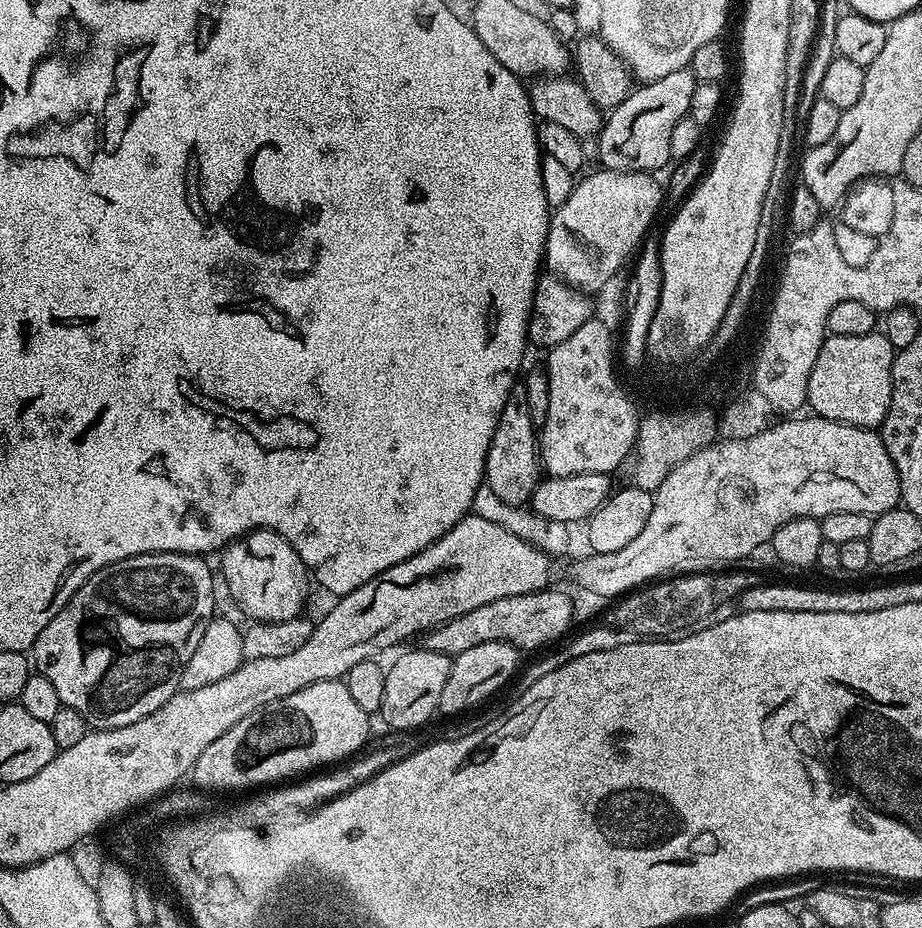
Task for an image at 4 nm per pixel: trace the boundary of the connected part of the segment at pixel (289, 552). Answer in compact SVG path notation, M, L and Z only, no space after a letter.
M253 528L223 549L220 572L232 600L252 622L289 620L305 611L310 573L302 558L277 532L268 528Z

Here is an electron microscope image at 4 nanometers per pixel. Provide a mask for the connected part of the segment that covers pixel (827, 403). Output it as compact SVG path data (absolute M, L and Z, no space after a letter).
M880 330L858 334L856 338L825 335L814 370L810 370L807 407L827 420L837 420L859 428L879 429L892 397L893 355L892 344Z

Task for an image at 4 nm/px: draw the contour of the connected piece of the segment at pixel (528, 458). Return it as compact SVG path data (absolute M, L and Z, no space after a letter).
M513 391L498 418L492 445L486 454L484 474L486 486L494 490L494 494L498 494L498 498L502 498L502 502L510 506L527 505L531 501L536 485L542 479L538 428L530 418L530 406L526 406L523 391Z

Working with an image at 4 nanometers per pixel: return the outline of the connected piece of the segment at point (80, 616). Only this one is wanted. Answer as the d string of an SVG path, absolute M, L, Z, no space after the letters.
M181 552L138 554L98 570L68 599L66 606L62 606L62 610L58 610L58 614L54 614L54 618L50 618L50 622L42 630L42 634L38 634L35 644L30 649L30 656L35 667L36 664L40 667L37 668L39 675L50 678L63 707L82 714L84 721L93 729L103 730L130 726L134 722L154 714L154 710L158 710L170 697L176 695L180 688L180 675L186 662L190 662L190 654L194 654L194 649L198 646L202 634L206 634L206 626L210 626L210 622L217 615L216 584L212 581L212 572L208 569L206 561L204 556L191 556Z

